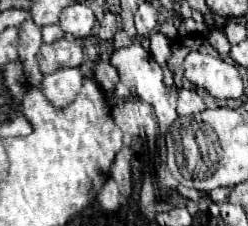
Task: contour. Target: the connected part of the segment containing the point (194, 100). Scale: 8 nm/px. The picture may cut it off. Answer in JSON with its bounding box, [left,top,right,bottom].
[177,89,205,115]

